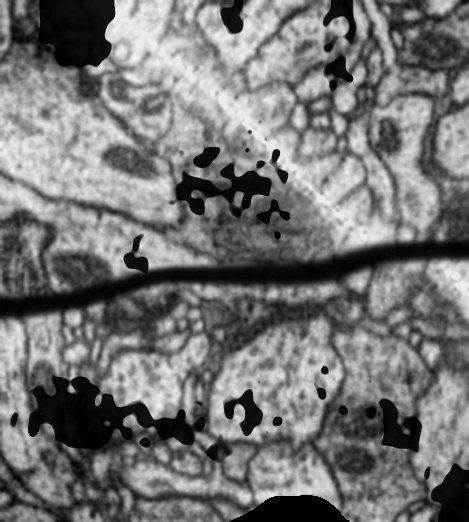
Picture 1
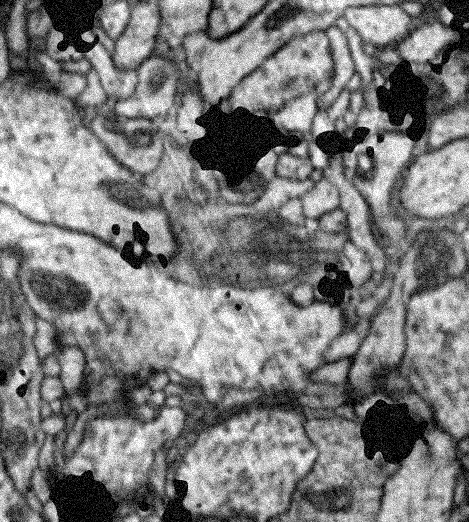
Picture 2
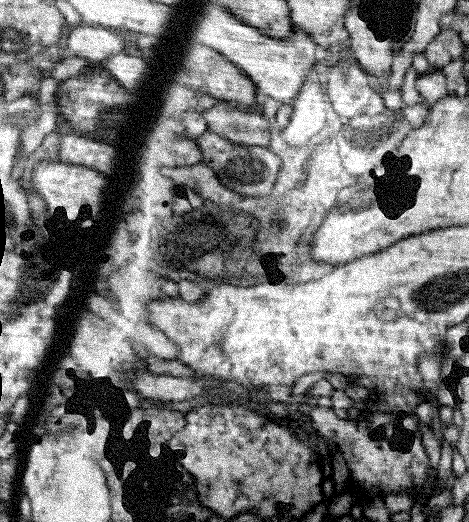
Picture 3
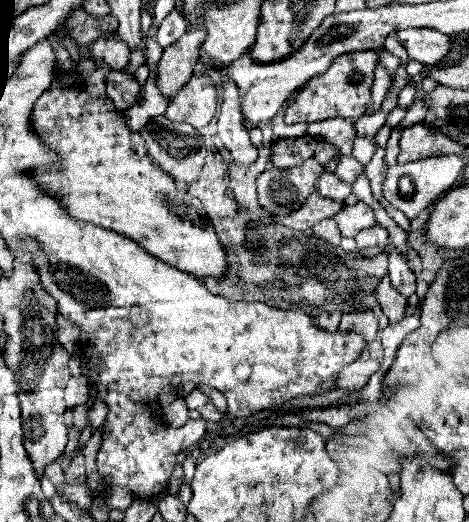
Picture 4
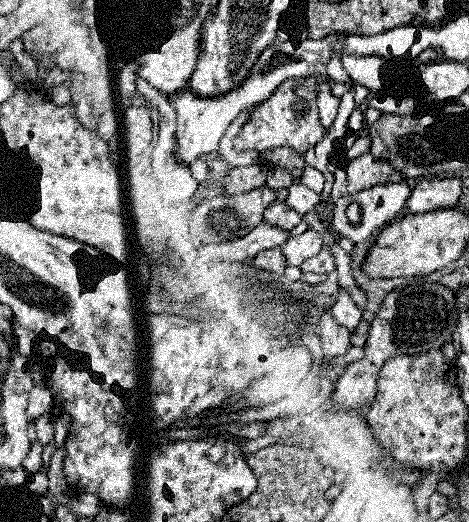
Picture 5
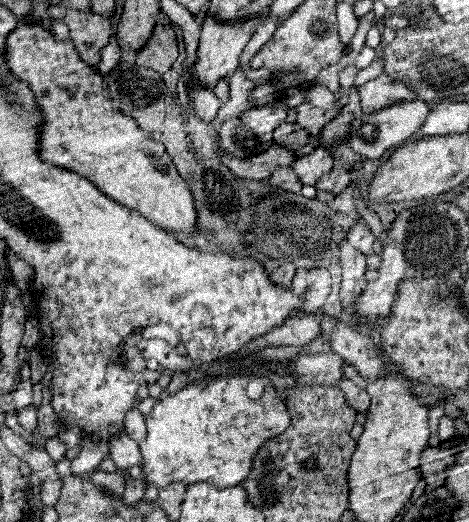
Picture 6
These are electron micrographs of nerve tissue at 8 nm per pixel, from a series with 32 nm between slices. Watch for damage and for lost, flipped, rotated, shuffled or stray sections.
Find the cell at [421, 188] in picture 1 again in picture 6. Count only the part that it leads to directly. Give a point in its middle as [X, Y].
[393, 124]

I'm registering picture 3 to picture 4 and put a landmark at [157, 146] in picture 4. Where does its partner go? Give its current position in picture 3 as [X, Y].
[389, 141]

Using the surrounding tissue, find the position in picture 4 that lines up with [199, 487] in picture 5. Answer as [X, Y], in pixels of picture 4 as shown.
[284, 475]

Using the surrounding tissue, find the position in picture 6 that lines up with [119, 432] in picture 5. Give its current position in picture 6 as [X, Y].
[103, 365]

